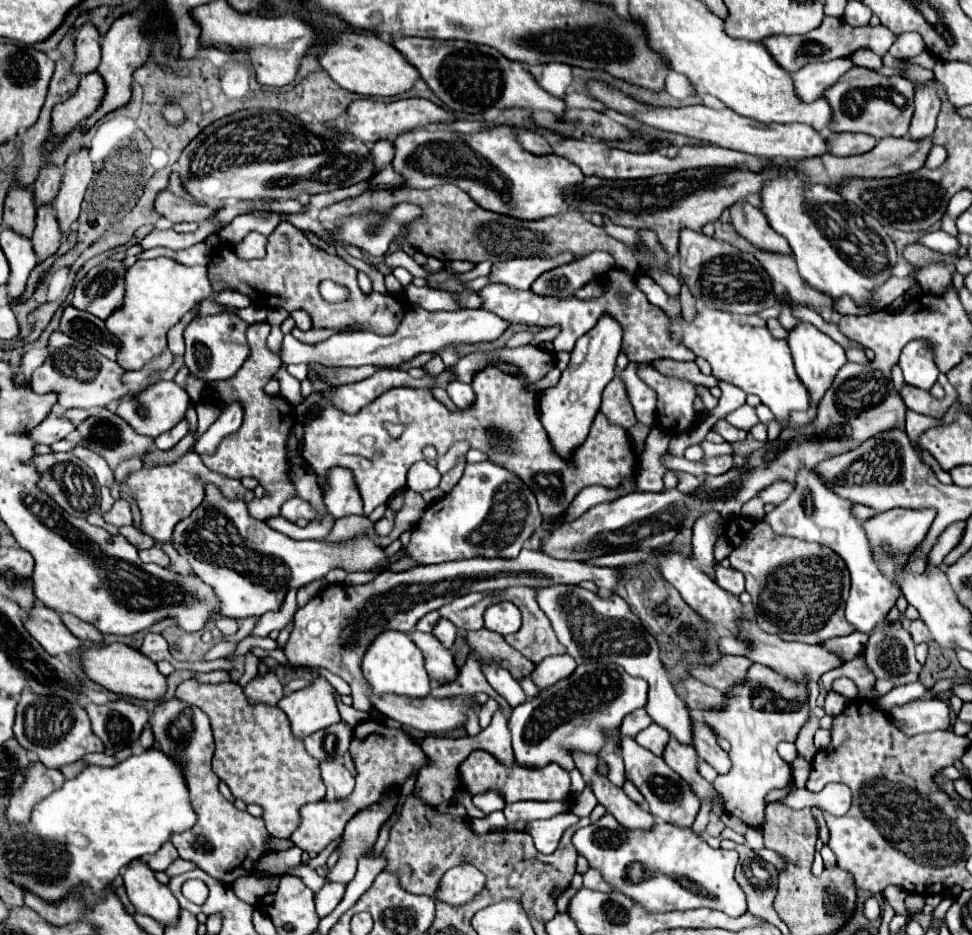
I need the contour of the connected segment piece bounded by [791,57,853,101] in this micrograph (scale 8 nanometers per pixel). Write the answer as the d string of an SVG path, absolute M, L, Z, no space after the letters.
M849 57L833 59L833 61L815 61L807 63L803 69L795 71L793 83L803 101L815 101L821 97L831 85L835 85L849 69L853 67L853 61Z

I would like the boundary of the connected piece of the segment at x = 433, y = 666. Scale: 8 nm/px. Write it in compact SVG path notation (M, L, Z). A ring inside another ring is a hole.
M413 631L413 643L421 649L425 657L425 669L431 681L439 685L449 685L459 677L459 667L449 649L445 649L431 633Z

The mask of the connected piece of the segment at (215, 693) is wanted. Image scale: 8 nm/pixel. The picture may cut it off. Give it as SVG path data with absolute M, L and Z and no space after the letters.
M195 677L183 681L177 687L177 697L185 703L199 707L211 719L213 735L215 735L215 757L213 757L213 773L221 781L227 783L235 799L255 803L263 809L263 821L271 837L291 837L299 827L299 809L307 803L317 803L325 797L325 785L319 775L319 761L309 757L301 739L293 737L289 719L283 711L269 705L249 705L243 689L237 683L199 683Z

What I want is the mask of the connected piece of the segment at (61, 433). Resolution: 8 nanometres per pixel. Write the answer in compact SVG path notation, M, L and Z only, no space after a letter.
M55 405L55 415L43 419L39 425L35 425L33 429L27 431L27 437L33 441L33 443L43 443L43 445L51 445L59 439L65 439L71 431L75 431L75 425L67 419L61 419L61 415L66 410L59 405Z

